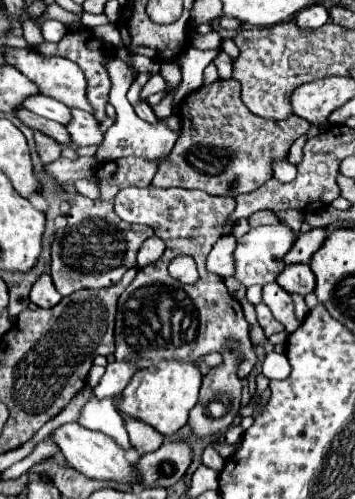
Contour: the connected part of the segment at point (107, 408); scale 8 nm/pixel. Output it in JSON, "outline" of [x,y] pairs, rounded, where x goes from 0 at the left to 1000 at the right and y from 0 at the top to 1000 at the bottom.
{"outline":[[[251,798],[239,818],[228,822],[223,846],[239,858],[251,854],[256,862],[285,862],[290,870],[313,874],[341,898],[363,898],[369,894],[369,886],[358,878],[358,866],[352,866],[352,854],[346,854],[346,842],[324,822],[318,802],[307,802],[307,798],[296,798],[296,802]]]}

